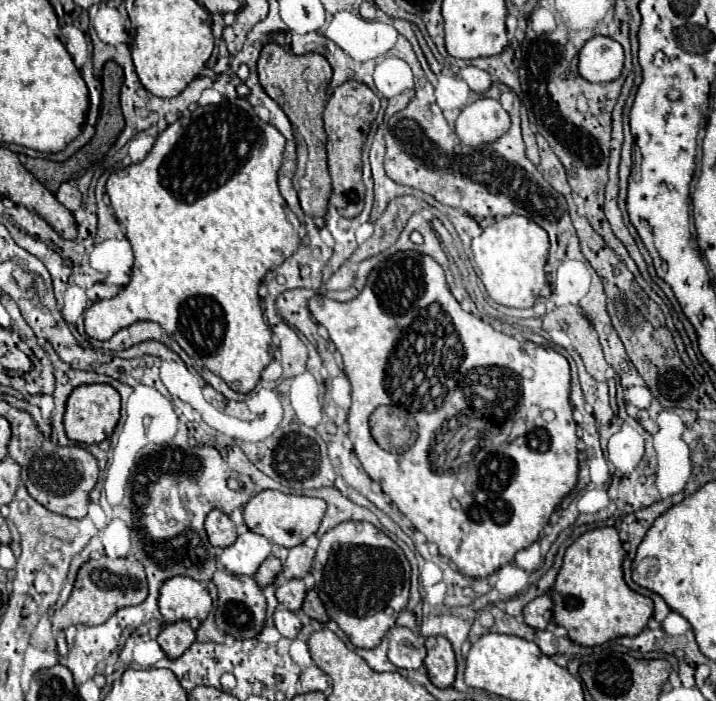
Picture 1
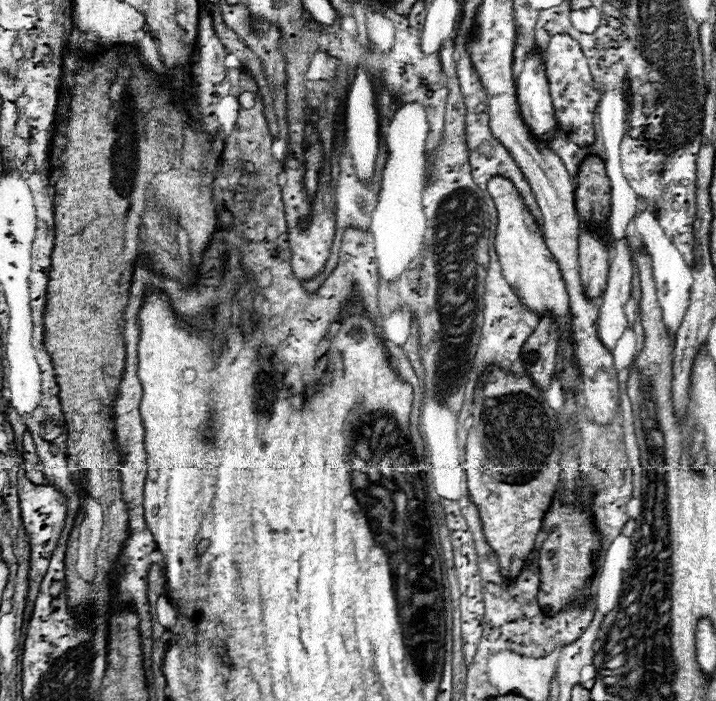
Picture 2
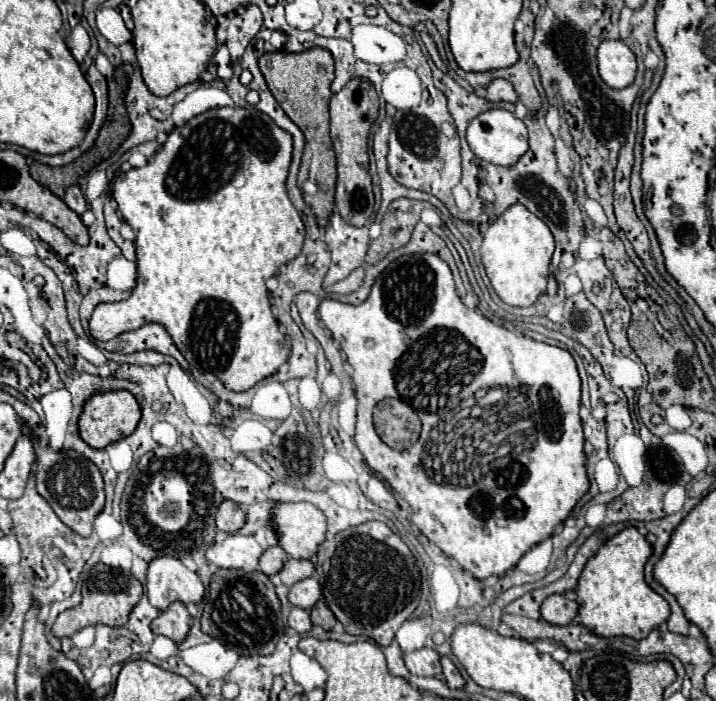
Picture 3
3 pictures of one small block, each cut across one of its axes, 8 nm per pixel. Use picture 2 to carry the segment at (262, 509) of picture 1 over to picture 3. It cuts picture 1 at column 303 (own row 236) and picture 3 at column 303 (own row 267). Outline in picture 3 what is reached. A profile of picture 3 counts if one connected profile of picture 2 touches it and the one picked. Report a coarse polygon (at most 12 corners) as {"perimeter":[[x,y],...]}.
{"perimeter":[[276,502],[272,522],[290,558],[312,558],[326,518],[310,502]]}

